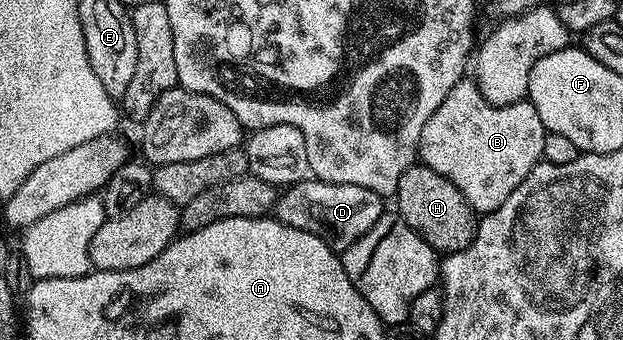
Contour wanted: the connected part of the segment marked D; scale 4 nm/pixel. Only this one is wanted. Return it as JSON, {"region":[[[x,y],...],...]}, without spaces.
{"region":[[[305,178],[285,187],[277,195],[274,216],[286,226],[294,226],[298,230],[321,236],[331,248],[343,250],[362,238],[362,234],[366,234],[370,226],[374,226],[374,222],[385,215],[384,204],[385,197],[374,190],[366,190],[366,186],[327,184],[324,180]]]}

